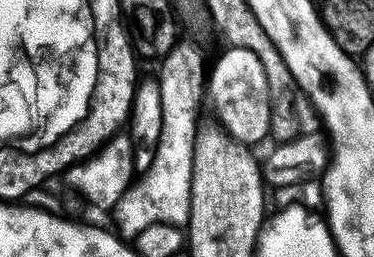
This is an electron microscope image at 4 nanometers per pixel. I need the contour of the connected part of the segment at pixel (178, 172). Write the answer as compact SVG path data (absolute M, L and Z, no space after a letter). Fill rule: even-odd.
M160 143L156 148L151 168L126 191L124 197L117 203L112 211L115 231L124 240L136 240L147 228L156 226L185 227L190 222L191 212L191 176L194 171L194 148L167 148Z

